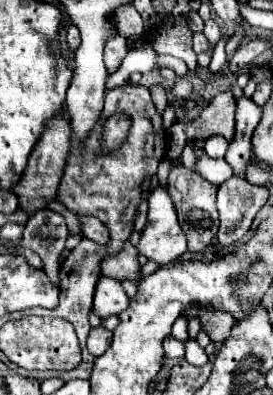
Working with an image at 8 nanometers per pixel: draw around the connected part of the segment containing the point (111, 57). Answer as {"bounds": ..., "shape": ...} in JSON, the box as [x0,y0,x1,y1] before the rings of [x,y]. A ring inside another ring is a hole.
{"bounds":[104,36,128,74],"shape":[[[114,36],[108,40],[106,50],[104,50],[104,62],[106,62],[108,74],[114,74],[120,68],[126,52],[128,52],[128,46],[126,46],[126,40],[122,36]]]}

